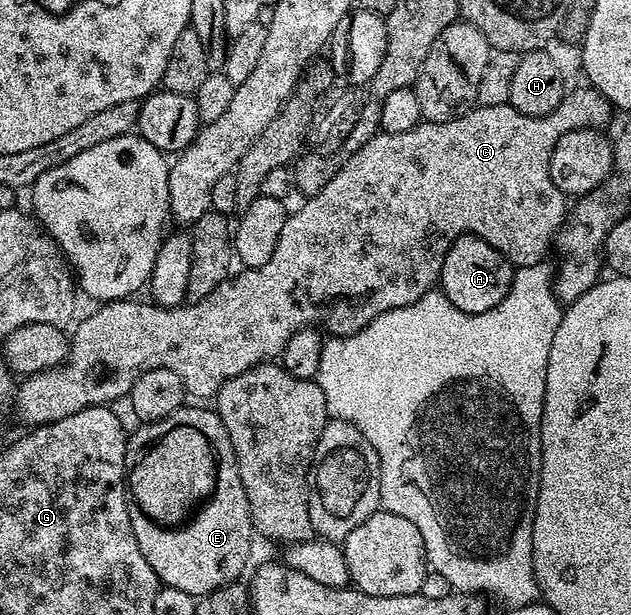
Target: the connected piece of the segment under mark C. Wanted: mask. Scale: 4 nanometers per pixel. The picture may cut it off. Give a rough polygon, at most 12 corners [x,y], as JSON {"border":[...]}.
{"border":[[599,90],[379,132],[199,302],[103,302],[25,375],[31,427],[168,368],[194,400],[297,330],[355,334],[461,234],[517,268]]}

